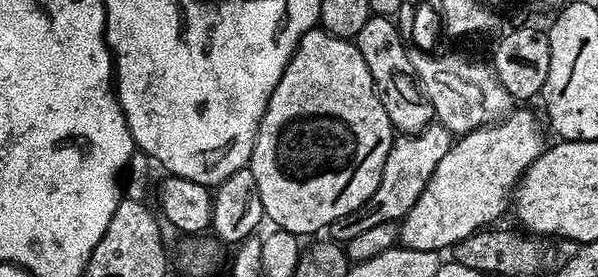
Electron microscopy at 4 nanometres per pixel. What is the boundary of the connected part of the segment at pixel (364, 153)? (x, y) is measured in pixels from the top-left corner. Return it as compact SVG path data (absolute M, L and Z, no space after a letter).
M315 27L311 32L305 33L303 39L297 45L297 50L291 55L287 67L283 71L283 79L275 87L275 91L269 96L267 111L257 128L255 135L255 147L251 151L251 159L248 168L255 175L255 183L259 186L259 199L263 199L263 211L266 218L278 229L286 229L288 233L304 235L304 233L317 233L328 230L343 215L351 215L355 207L367 203L371 195L375 195L375 187L379 187L383 175L383 163L387 163L387 155L391 151L395 140L395 130L391 119L387 119L387 111L383 111L383 103L377 94L375 83L371 79L371 71L363 59L363 55L357 50L356 44L348 37L336 37L323 28Z

